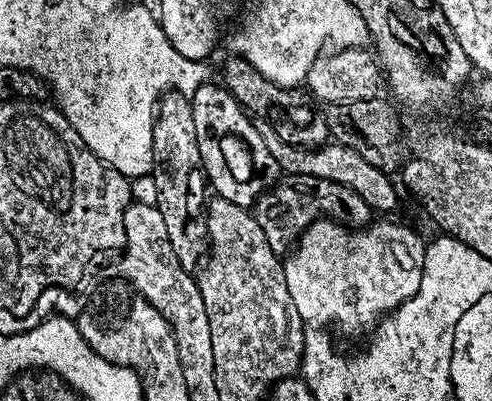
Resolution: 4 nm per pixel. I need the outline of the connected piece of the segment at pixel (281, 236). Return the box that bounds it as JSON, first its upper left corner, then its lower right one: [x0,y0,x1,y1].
[252,175,372,254]

